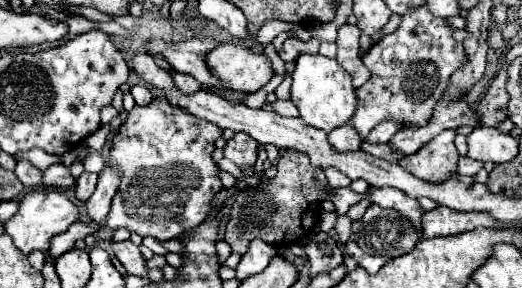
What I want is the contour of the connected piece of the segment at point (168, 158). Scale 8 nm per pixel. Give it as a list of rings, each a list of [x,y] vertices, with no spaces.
[[[155,98],[147,106],[133,106],[129,118],[121,124],[119,132],[113,138],[111,160],[121,168],[121,186],[113,196],[111,212],[105,220],[107,228],[127,228],[139,236],[153,234],[177,234],[197,228],[209,214],[211,198],[223,188],[217,178],[217,166],[211,158],[215,150],[215,140],[221,136],[221,128],[193,118],[189,112],[171,106],[165,98]]]

